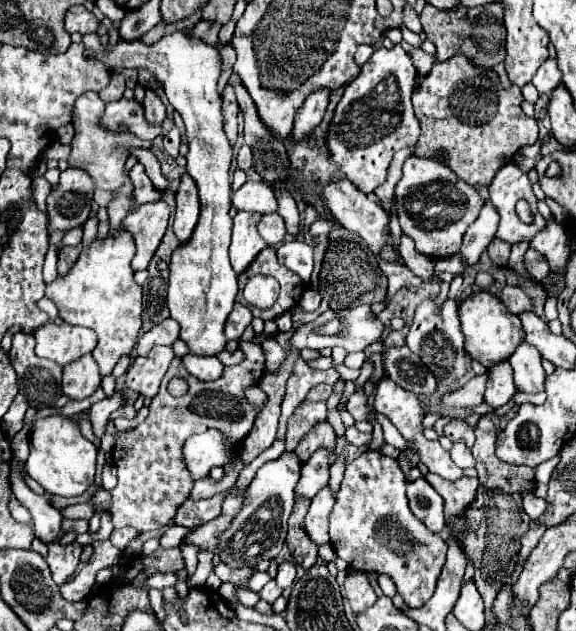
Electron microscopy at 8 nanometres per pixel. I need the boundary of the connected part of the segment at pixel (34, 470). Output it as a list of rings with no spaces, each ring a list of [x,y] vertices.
[[[50,415],[34,423],[30,433],[30,457],[26,461],[26,471],[48,493],[60,497],[76,497],[94,485],[96,453],[96,445],[82,437],[80,427],[72,419],[64,415]]]

